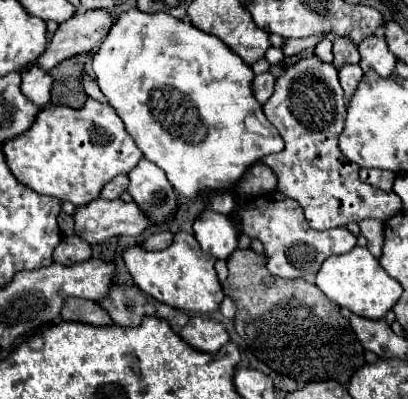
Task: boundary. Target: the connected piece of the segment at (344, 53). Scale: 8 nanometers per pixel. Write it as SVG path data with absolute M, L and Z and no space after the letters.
M331 36L331 42L333 42L333 54L335 54L335 60L333 60L335 68L339 68L339 64L357 64L361 60L357 44L353 44L351 38Z

